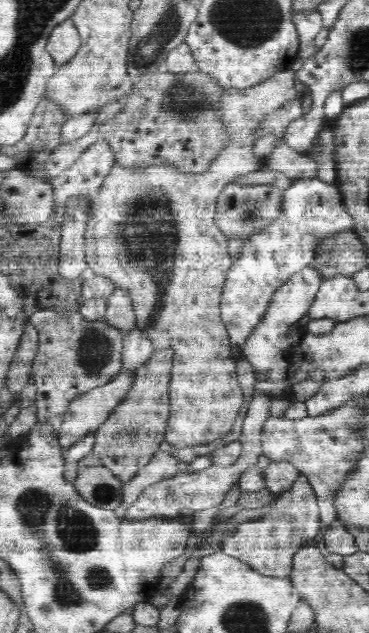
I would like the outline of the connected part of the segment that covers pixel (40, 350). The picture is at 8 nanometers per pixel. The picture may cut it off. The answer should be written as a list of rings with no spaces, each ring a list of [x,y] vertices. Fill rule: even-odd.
[[[79,311],[72,312],[70,317],[62,317],[60,323],[52,323],[50,331],[46,329],[46,323],[36,321],[33,326],[38,329],[37,351],[32,362],[33,378],[37,387],[35,397],[35,405],[38,409],[37,419],[49,421],[58,433],[60,423],[62,423],[64,415],[74,399],[108,384],[124,369],[124,331],[108,323],[105,318],[86,319]]]

